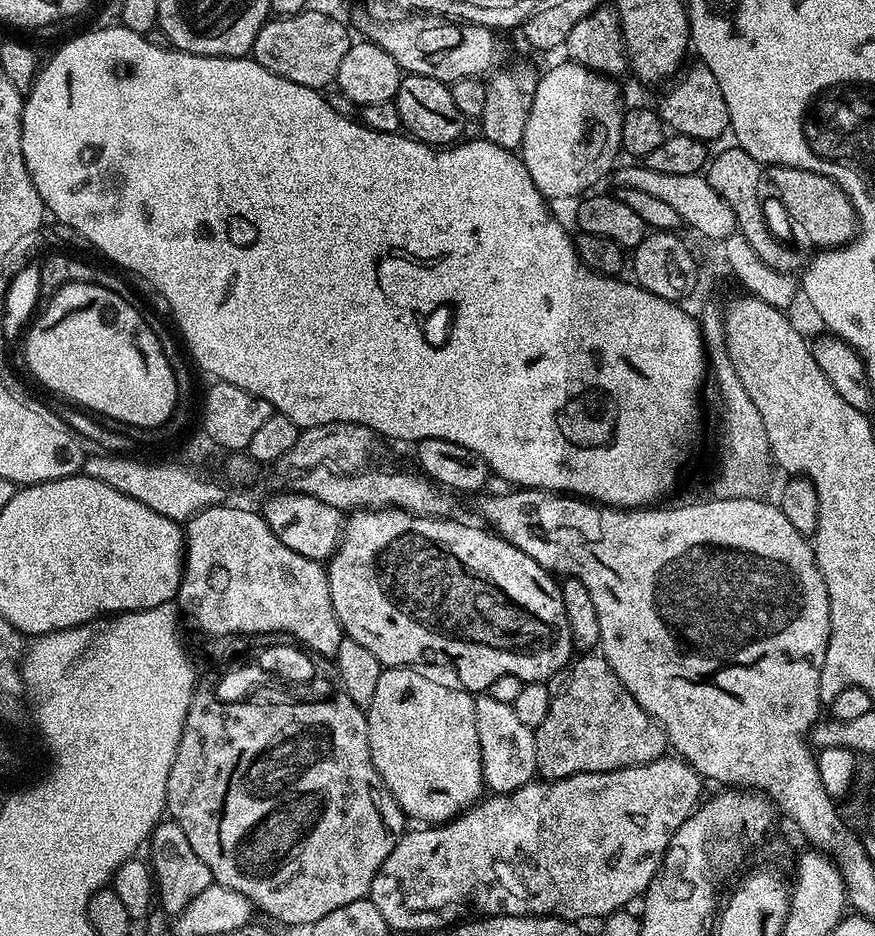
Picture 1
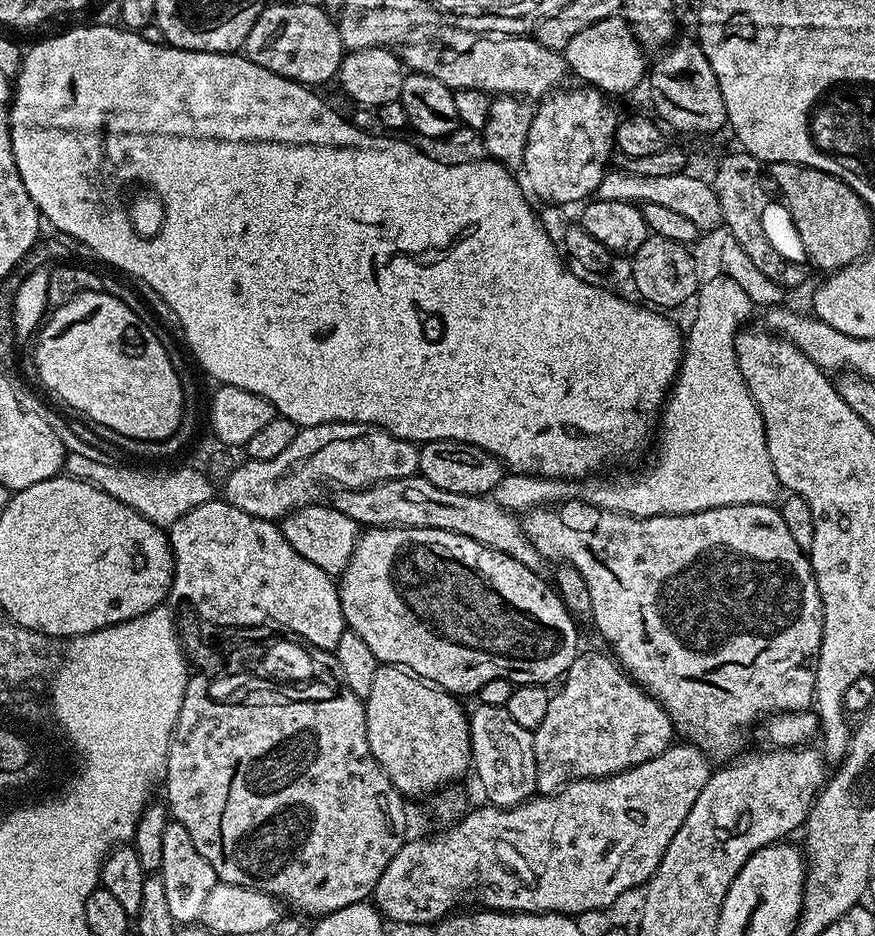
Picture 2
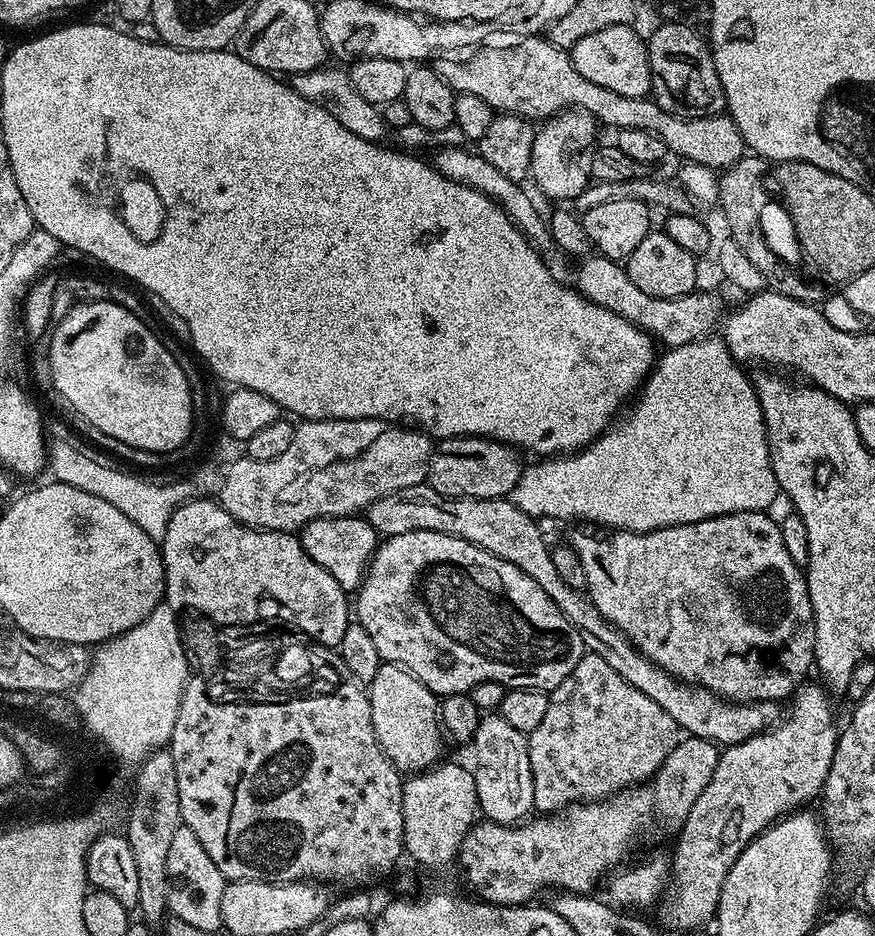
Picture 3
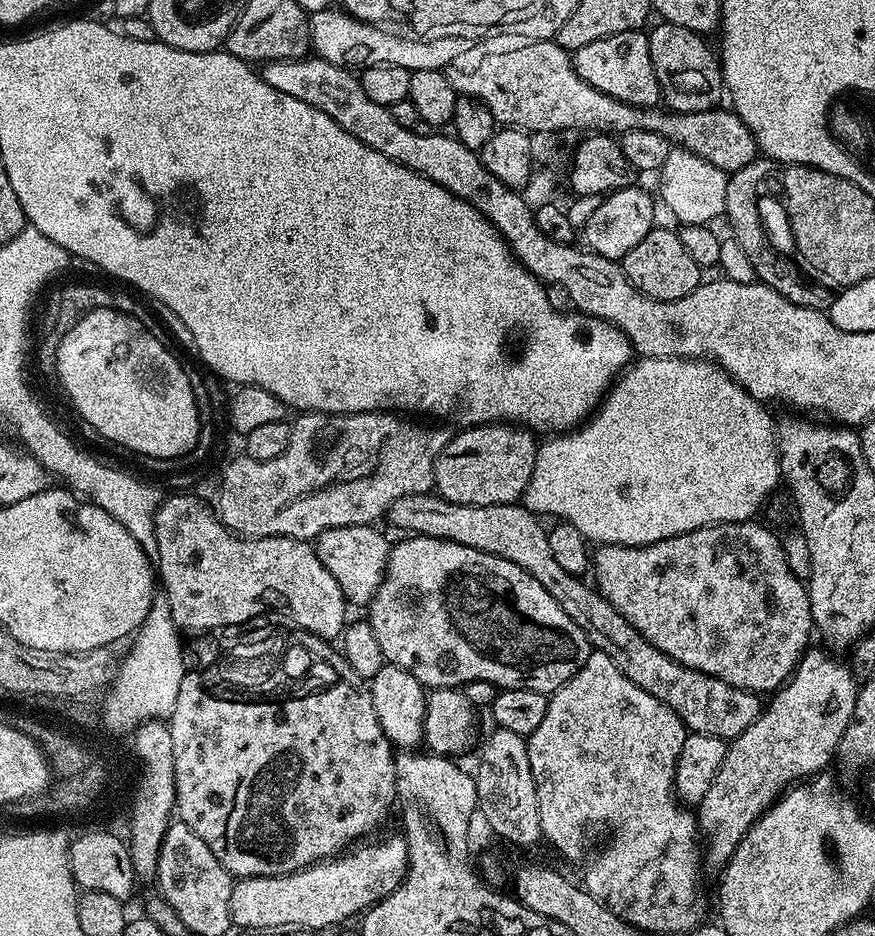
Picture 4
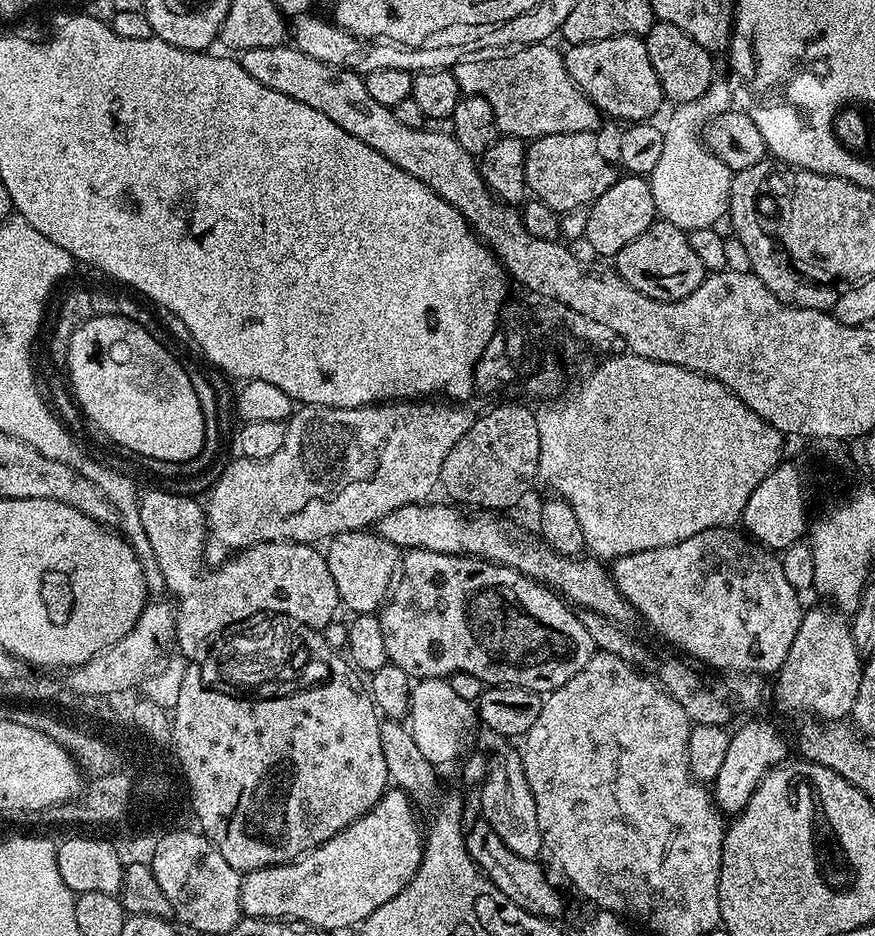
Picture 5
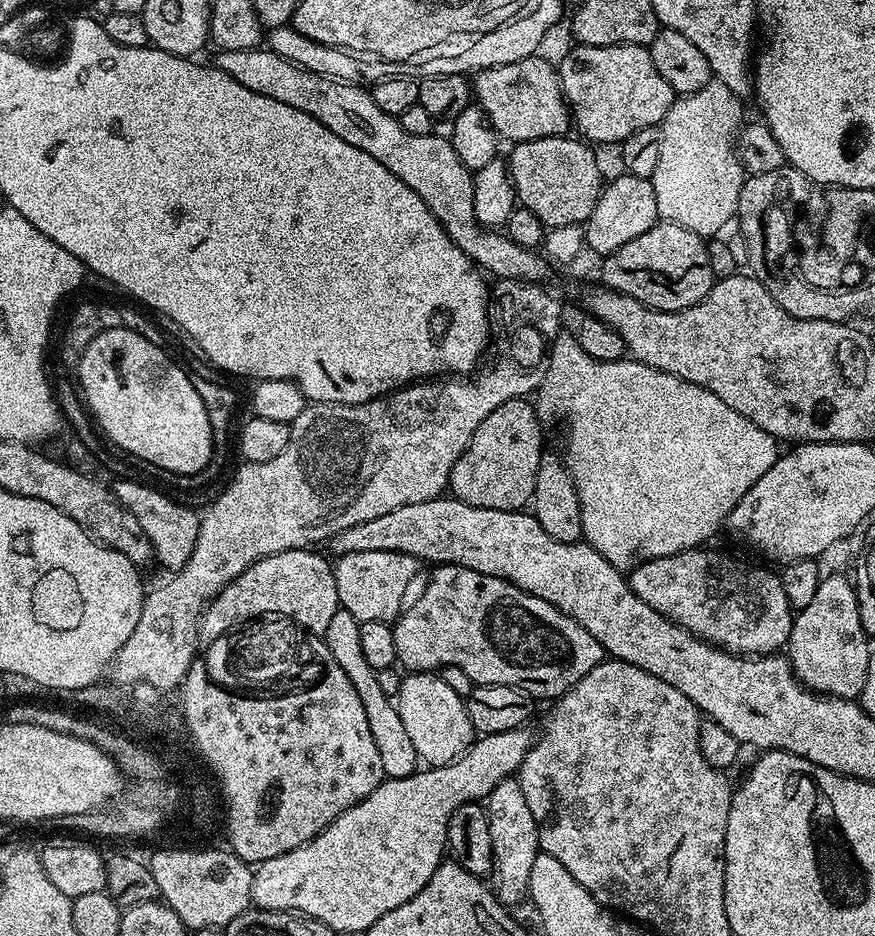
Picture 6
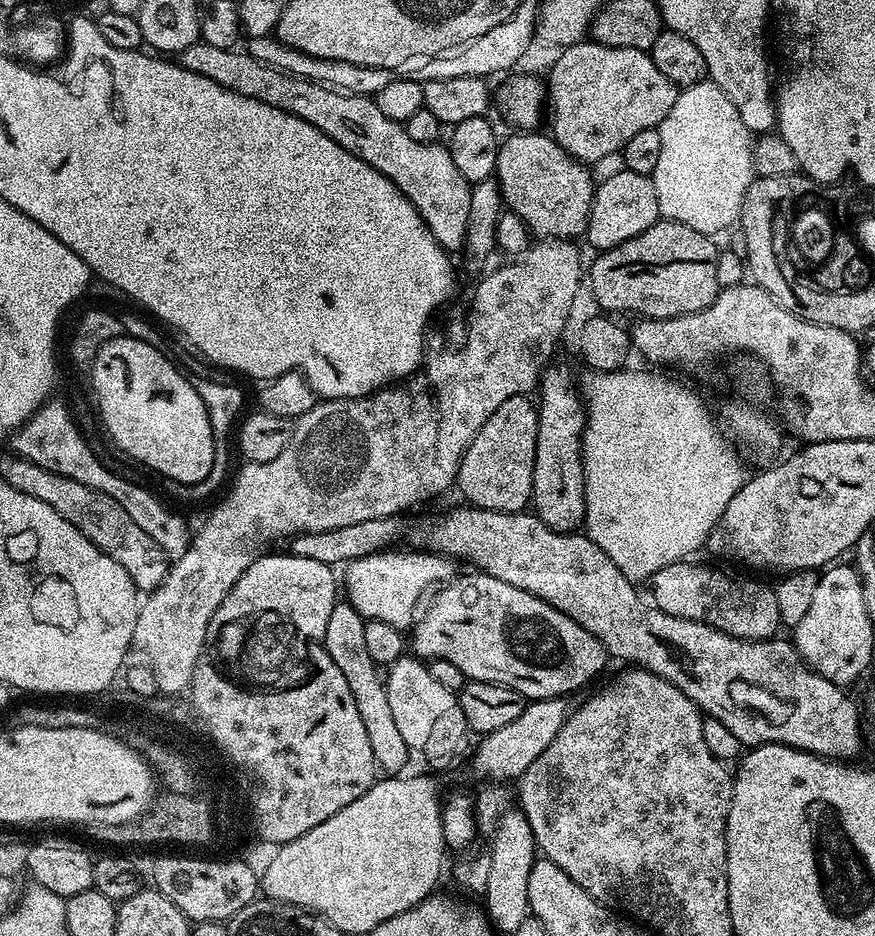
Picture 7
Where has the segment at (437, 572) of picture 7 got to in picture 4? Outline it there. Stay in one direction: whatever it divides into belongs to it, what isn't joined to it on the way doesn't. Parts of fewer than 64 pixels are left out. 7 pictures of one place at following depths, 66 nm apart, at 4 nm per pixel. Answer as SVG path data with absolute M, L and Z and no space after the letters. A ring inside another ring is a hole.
M359 524L331 528L316 537L314 547L317 558L322 562L322 566L326 566L326 570L330 570L334 582L338 582L349 605L367 606L372 603L374 594L384 577L390 551L390 540L387 540L376 526Z

